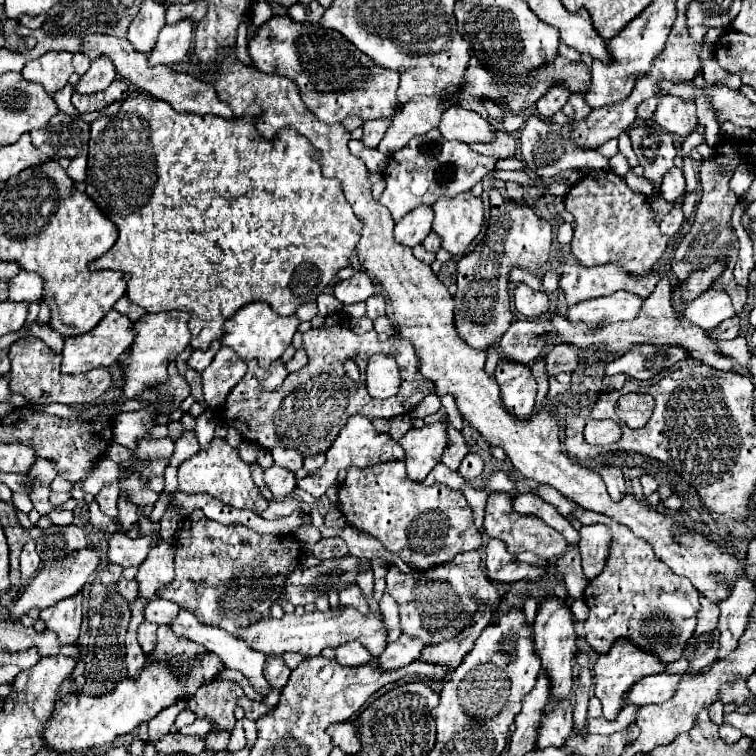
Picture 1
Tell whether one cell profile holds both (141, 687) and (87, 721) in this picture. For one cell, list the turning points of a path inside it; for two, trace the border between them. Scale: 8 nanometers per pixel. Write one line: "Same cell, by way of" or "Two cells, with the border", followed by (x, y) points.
Same cell, by way of (112, 719)

